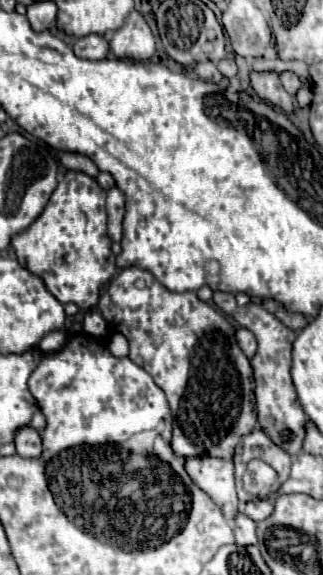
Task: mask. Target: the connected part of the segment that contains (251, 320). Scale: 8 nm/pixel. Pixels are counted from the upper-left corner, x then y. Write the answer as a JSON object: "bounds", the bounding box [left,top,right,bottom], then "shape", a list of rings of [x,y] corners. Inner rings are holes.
{"bounds":[213,292,307,454],"shape":[[[215,292],[213,302],[229,316],[235,318],[235,322],[247,330],[251,330],[257,338],[257,354],[251,360],[253,376],[255,376],[255,398],[257,398],[257,414],[259,424],[267,430],[271,440],[285,448],[289,454],[301,452],[303,436],[305,436],[305,422],[307,416],[297,400],[297,392],[291,380],[291,346],[295,342],[295,332],[283,326],[271,312],[267,312],[263,306],[249,302],[247,306],[237,306],[235,296],[229,292]]]}

